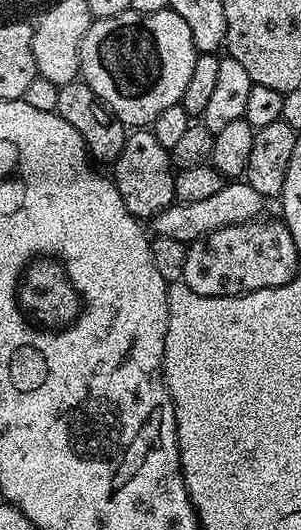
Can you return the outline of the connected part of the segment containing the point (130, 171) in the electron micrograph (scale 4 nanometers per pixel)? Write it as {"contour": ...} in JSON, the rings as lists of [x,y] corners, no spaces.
{"contour":[[[138,127],[127,132],[124,151],[112,162],[112,180],[116,191],[120,191],[120,199],[124,199],[124,207],[133,217],[152,219],[160,211],[175,204],[174,174],[175,165],[171,161],[171,150],[160,147],[156,135],[146,127]]]}

